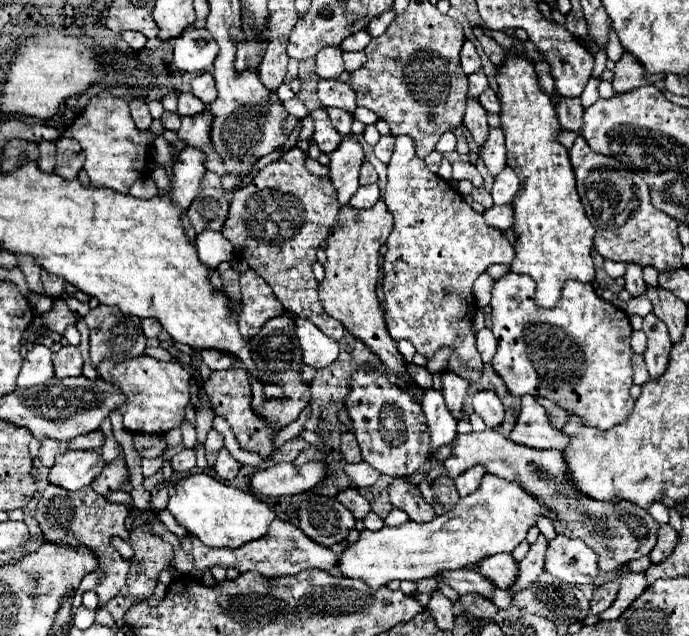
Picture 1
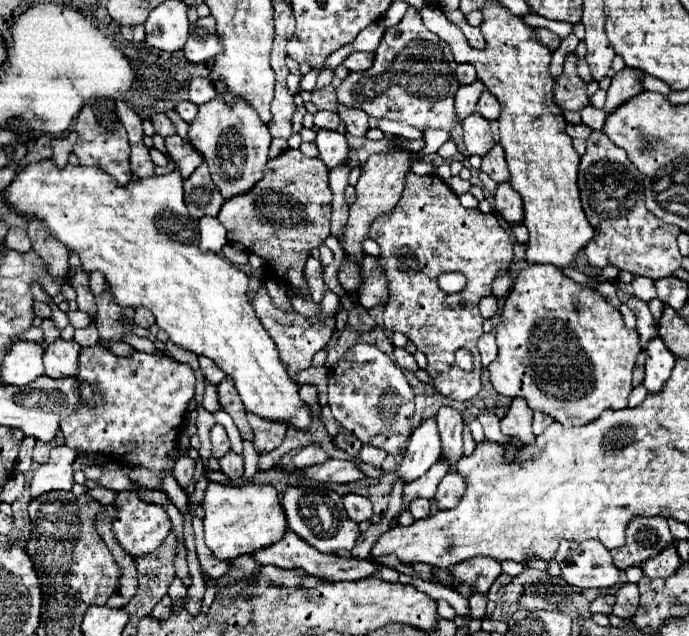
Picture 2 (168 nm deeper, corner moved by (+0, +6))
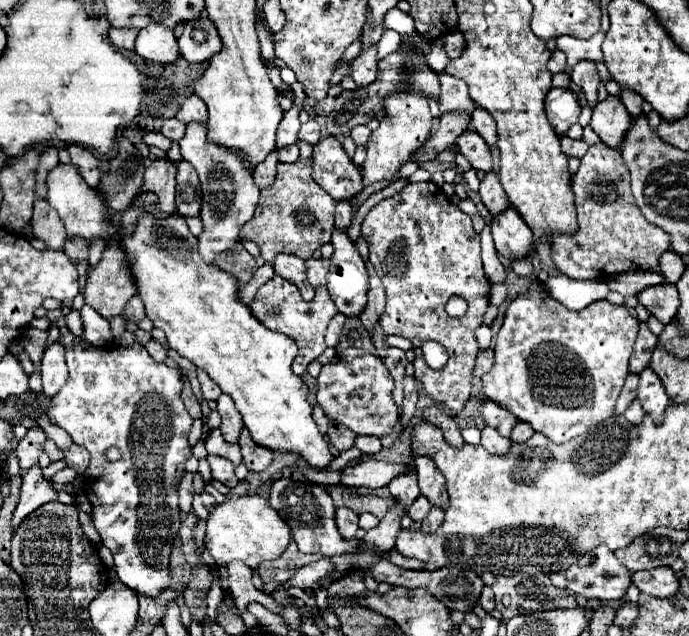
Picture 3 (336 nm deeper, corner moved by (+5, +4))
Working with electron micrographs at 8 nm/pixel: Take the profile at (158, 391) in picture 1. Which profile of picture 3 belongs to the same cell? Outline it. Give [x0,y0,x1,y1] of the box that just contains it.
[48,342,192,596]

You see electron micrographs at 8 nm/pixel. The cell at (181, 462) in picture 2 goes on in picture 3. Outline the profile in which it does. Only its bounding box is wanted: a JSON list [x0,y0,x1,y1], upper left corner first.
[178,472,192,512]

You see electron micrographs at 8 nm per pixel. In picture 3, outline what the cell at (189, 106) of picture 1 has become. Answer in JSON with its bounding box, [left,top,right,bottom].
[162,118,184,142]

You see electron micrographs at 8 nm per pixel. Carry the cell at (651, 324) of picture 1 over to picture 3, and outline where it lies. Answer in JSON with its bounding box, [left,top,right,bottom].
[638,366,668,422]

